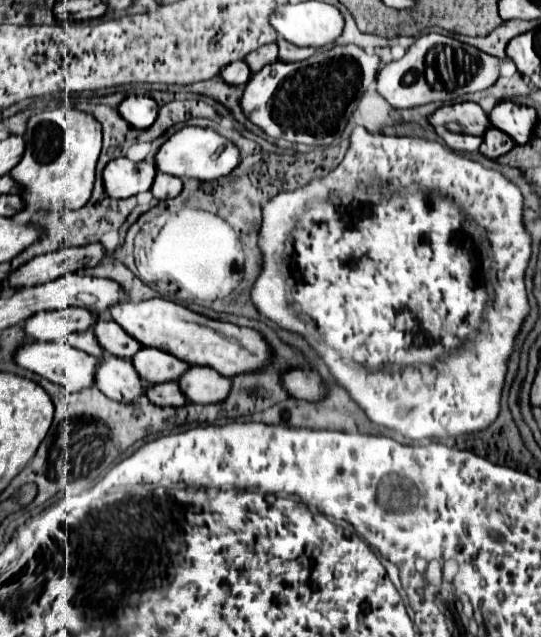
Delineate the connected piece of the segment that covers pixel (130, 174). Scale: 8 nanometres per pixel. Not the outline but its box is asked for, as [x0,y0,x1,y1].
[103,157,157,199]

